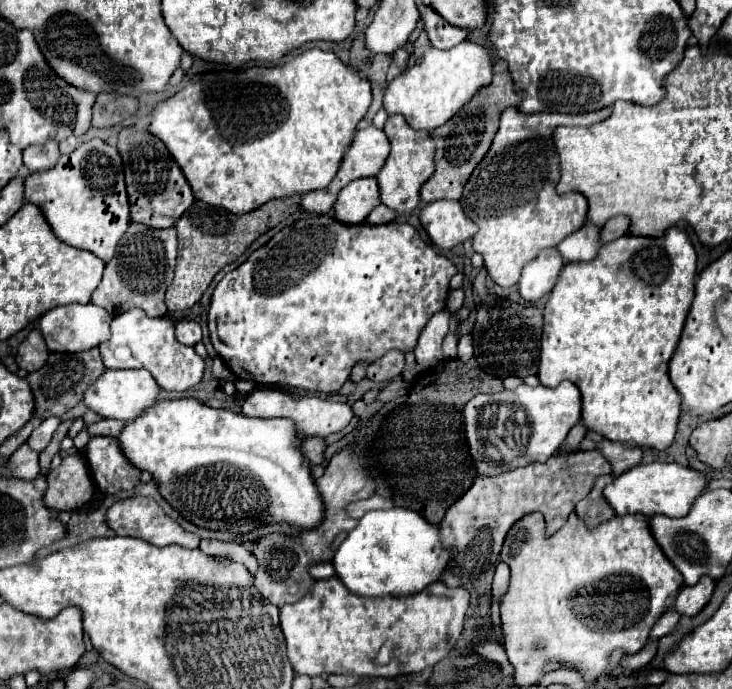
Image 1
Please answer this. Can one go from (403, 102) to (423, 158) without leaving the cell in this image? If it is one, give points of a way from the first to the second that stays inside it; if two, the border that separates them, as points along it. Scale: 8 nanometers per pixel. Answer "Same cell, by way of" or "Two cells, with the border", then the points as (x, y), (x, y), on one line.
Two cells, with the border (389, 116), (401, 115), (410, 127), (416, 128), (417, 130), (424, 130), (430, 132)

